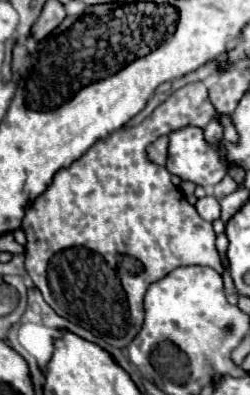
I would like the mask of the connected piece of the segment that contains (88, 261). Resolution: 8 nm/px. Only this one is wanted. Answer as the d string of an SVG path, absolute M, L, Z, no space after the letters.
M201 81L189 83L173 91L169 97L171 99L163 101L143 123L107 135L73 161L71 167L59 169L47 191L31 203L21 223L21 229L27 235L25 267L47 305L57 315L119 349L125 349L141 331L143 297L151 283L163 279L173 269L187 265L205 265L223 273L211 223L201 219L197 209L187 203L183 193L171 183L171 173L165 167L151 163L145 155L145 147L161 135L169 135L187 125L205 127L215 117L215 107L211 105L207 87Z

